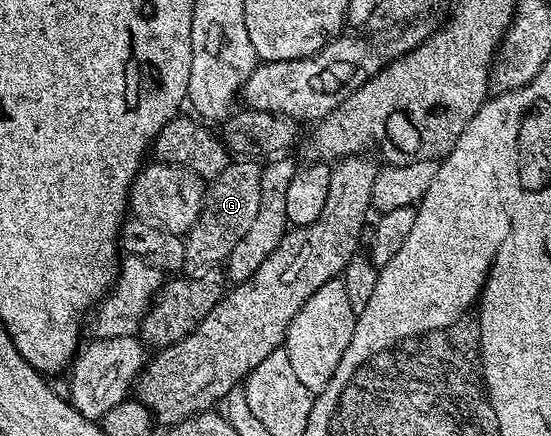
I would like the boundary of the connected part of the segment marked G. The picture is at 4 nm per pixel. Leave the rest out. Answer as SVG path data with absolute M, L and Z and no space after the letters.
M232 160L218 177L207 183L198 220L194 220L184 238L184 266L189 271L219 267L230 256L234 244L246 236L262 200L261 169L261 163L256 160Z

